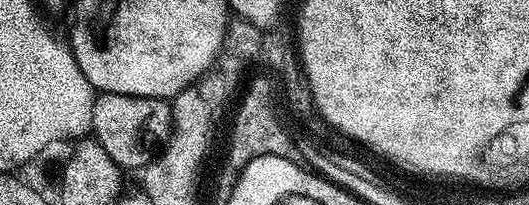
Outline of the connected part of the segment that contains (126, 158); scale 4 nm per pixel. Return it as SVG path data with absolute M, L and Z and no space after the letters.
M98 93L94 98L94 106L92 107L92 137L93 140L100 143L100 147L104 147L104 151L108 151L108 155L112 155L112 159L117 165L121 165L123 170L130 171L130 169L137 169L142 171L152 160L152 152L146 146L146 133L150 137L165 138L171 132L171 102L161 97L137 97L136 95L116 95L115 93Z

